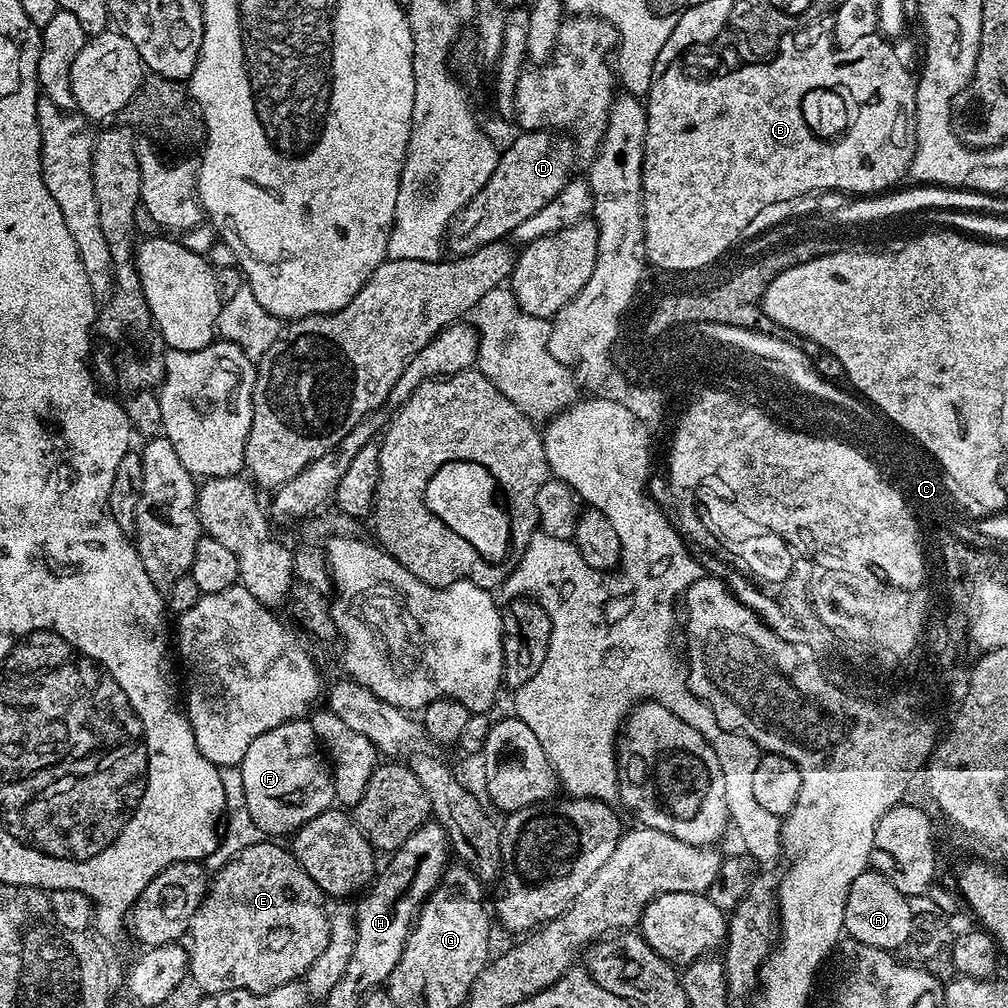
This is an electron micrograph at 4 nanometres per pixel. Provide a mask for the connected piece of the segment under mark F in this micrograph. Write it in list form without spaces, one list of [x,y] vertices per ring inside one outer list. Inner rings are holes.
[[[308,718],[291,720],[282,726],[274,726],[274,730],[266,730],[266,734],[258,734],[258,738],[250,742],[238,767],[242,774],[242,786],[246,786],[246,806],[250,810],[250,818],[254,818],[256,825],[272,838],[280,838],[283,832],[295,833],[296,829],[310,822],[310,818],[333,807],[336,799],[332,769]]]

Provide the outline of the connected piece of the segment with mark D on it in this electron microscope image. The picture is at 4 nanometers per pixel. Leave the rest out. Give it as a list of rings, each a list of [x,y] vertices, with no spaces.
[[[524,130],[519,134],[521,136],[508,149],[505,147],[501,151],[498,166],[494,166],[494,174],[490,174],[490,182],[486,182],[486,186],[482,186],[482,190],[474,194],[472,201],[448,225],[446,248],[449,253],[465,256],[490,242],[511,237],[516,228],[526,222],[526,218],[538,214],[538,210],[542,210],[542,206],[546,206],[546,202],[550,202],[550,198],[557,196],[568,184],[572,156],[574,160],[573,149],[569,145],[568,149],[564,144],[555,144],[552,141],[553,133],[548,130]]]

